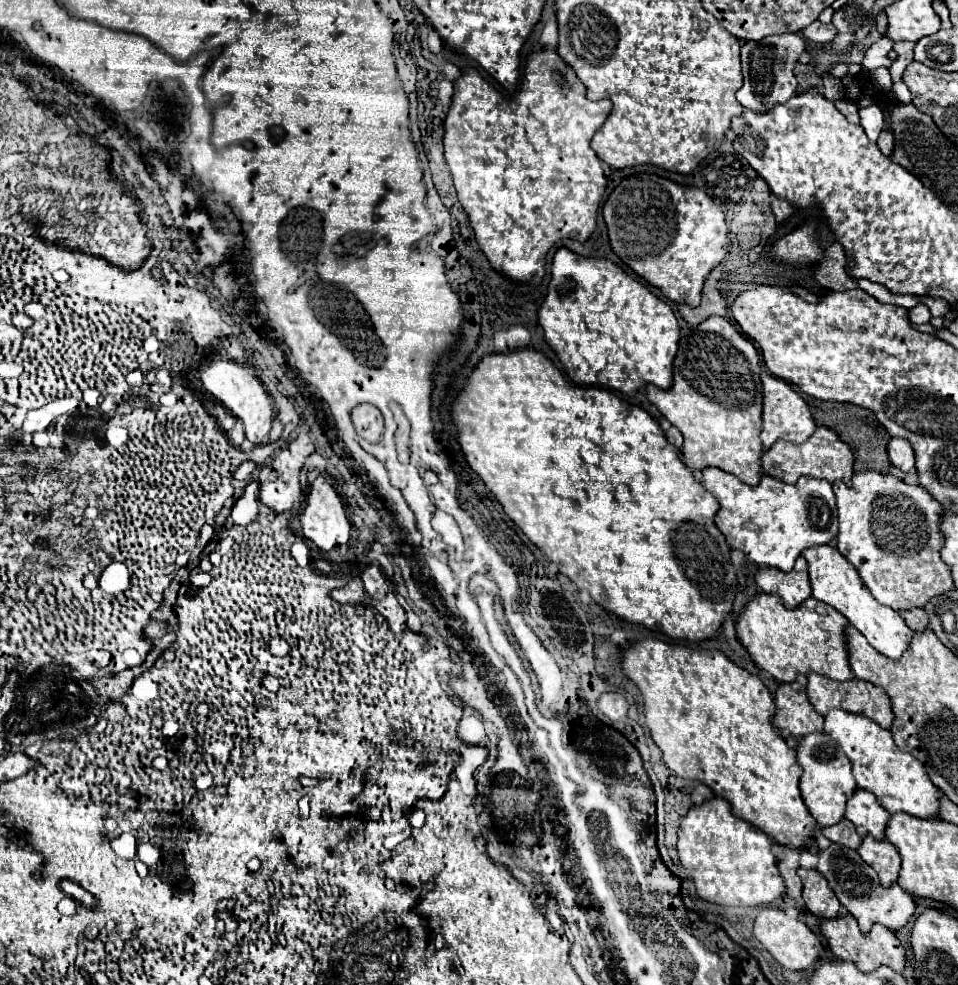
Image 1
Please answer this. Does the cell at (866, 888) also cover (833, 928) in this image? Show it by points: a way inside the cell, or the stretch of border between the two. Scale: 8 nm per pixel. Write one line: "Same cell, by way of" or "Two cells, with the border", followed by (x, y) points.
Two cells, with the border (844, 912), (856, 918), (859, 928), (864, 933), (869, 933), (876, 923), (884, 925), (884, 927), (887, 927), (890, 931), (895, 932)

